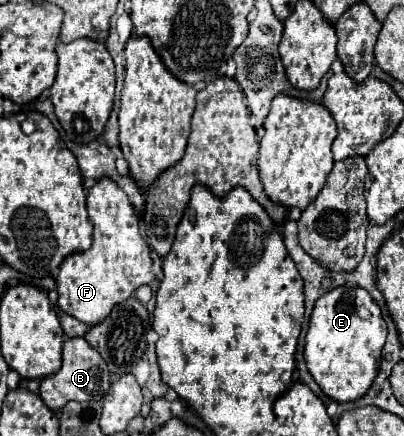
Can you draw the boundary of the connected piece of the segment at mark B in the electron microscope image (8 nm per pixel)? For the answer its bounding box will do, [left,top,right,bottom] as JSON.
[40,337,110,411]

